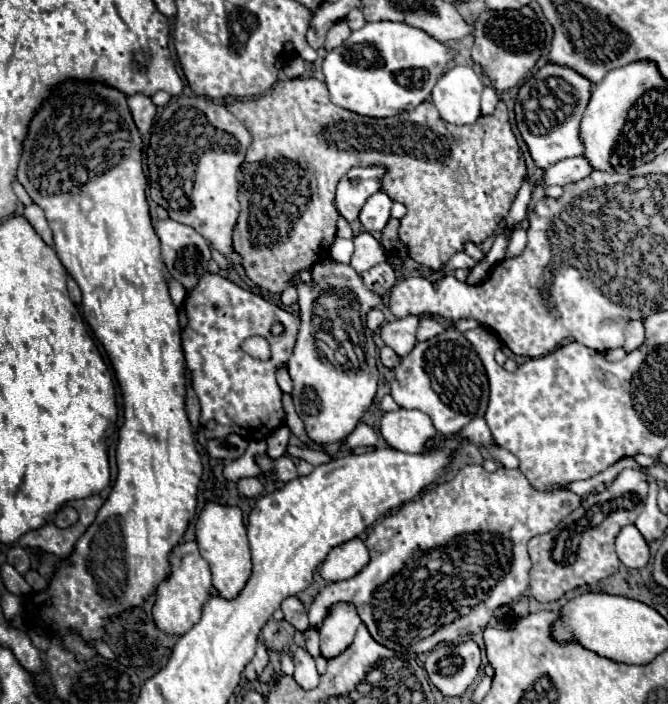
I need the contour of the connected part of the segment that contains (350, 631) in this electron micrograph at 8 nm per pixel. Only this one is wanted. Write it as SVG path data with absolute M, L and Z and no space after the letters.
M349 602L333 604L319 628L321 654L329 658L329 656L337 656L337 652L343 652L353 642L359 624L361 618L353 604Z

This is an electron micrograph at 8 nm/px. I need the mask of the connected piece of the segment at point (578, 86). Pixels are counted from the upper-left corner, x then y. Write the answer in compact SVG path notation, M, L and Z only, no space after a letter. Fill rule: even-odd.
M547 62L533 78L529 78L517 94L515 100L515 120L523 140L529 146L529 152L537 166L549 168L571 156L581 156L585 152L583 140L579 136L579 122L591 98L593 82L579 74L573 68ZM549 78L555 78L555 86L549 84Z

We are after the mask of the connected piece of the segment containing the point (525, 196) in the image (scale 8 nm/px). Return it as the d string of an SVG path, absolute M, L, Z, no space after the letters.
M525 180L525 184L521 186L521 190L519 190L519 194L517 194L507 218L505 218L505 226L503 226L505 234L509 234L515 224L519 224L519 222L523 222L527 218L527 206L531 202L531 196L533 196L535 188L537 188L537 184L529 182L529 180Z

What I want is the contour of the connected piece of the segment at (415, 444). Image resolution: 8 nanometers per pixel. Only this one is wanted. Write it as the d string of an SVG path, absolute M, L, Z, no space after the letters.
M401 408L381 418L381 434L387 444L407 454L421 454L429 440L437 438L431 418L419 410Z

